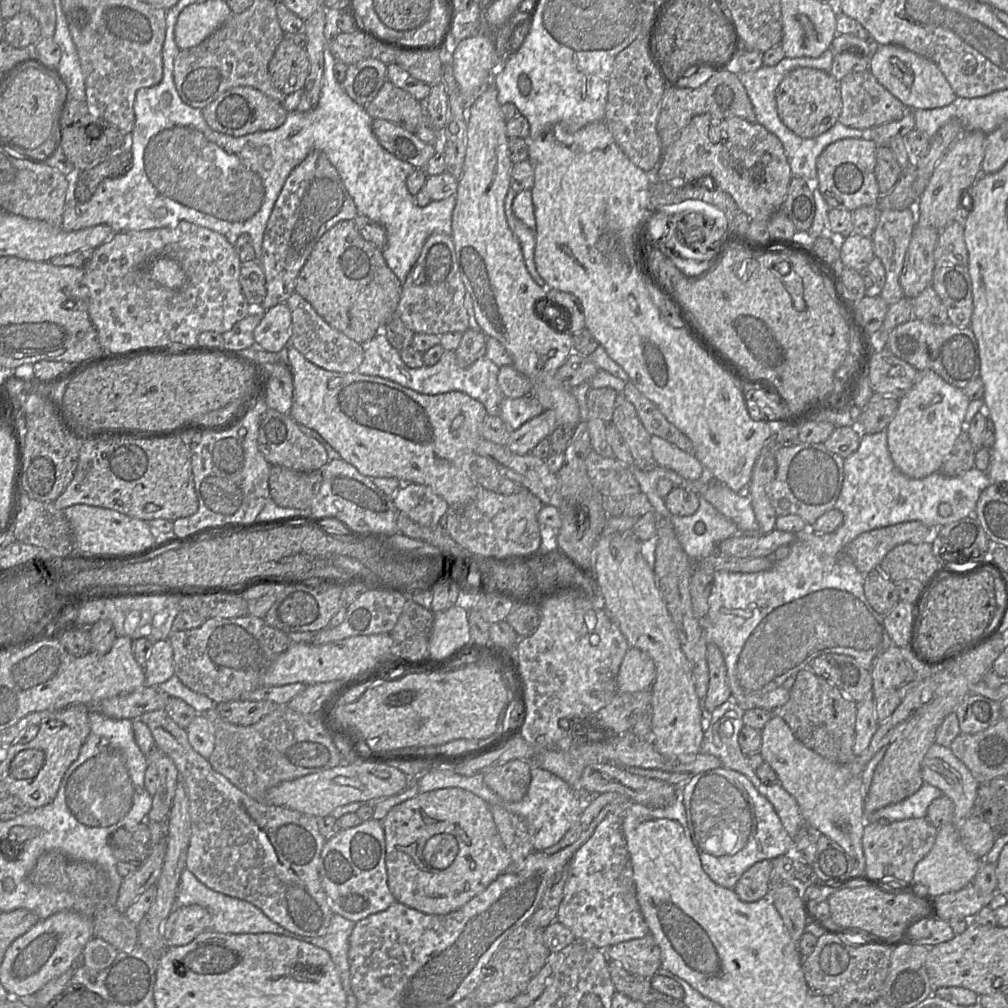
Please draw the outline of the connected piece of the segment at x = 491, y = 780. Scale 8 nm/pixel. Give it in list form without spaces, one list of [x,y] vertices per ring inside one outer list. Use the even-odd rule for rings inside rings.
[[[511,760],[486,773],[484,783],[505,801],[521,801],[531,782],[532,766],[528,760]]]

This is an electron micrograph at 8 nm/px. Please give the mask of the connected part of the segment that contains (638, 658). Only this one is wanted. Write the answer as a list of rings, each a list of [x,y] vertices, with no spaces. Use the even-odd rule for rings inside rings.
[[[630,647],[619,668],[617,692],[651,691],[655,678],[656,668],[653,660],[640,649]]]

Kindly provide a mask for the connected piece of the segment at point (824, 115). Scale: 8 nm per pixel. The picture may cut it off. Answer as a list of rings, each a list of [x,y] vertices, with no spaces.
[[[801,67],[788,72],[776,90],[777,112],[783,124],[802,138],[814,138],[833,127],[841,113],[840,82],[829,72]]]

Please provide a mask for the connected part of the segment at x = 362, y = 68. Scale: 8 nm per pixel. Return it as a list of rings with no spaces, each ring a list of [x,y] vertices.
[[[366,58],[348,65],[342,88],[359,105],[365,107],[387,81],[388,65],[375,58]]]

